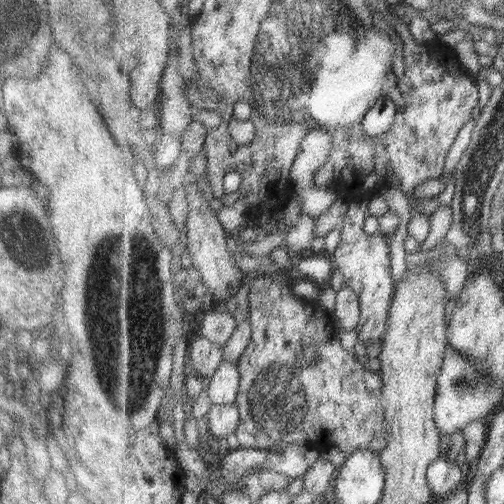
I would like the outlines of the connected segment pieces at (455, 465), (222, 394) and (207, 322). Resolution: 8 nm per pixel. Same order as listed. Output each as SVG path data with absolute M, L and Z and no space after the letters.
M442 456L429 468L428 481L433 496L445 500L464 485L464 463L461 460L449 462Z
M223 362L211 377L208 397L212 404L231 405L236 403L240 390L241 372L237 364Z
M207 309L200 321L200 334L224 346L238 327L237 320L227 310Z

